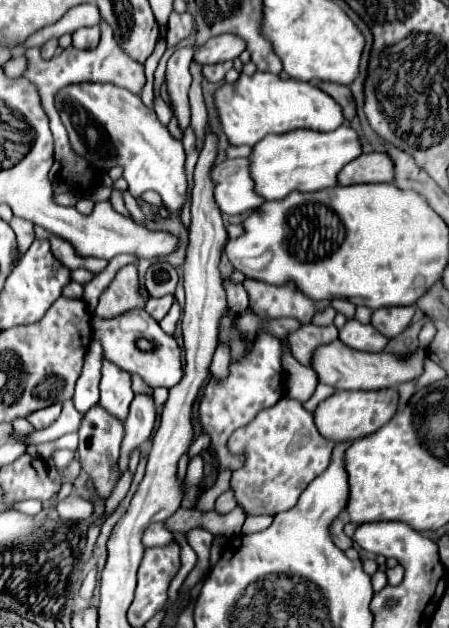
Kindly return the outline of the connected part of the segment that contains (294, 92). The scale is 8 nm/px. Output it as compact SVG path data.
M273 73L241 75L235 83L223 83L215 91L215 109L223 133L231 145L255 145L269 133L289 133L295 129L333 131L343 123L341 107L335 99L323 93L317 85L281 79Z

